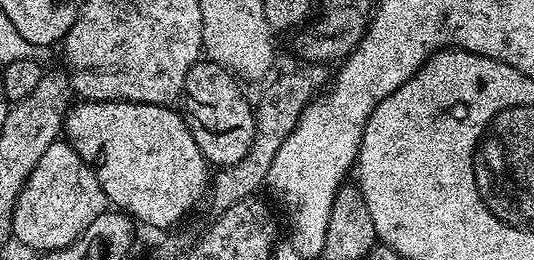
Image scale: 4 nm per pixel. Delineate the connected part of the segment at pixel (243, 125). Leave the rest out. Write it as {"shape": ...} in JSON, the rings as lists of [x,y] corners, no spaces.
{"shape":[[[201,59],[185,75],[183,88],[187,109],[185,120],[197,147],[215,167],[235,165],[250,151],[255,141],[255,111],[252,102],[243,98],[244,86],[230,69],[224,69],[215,61]]]}

